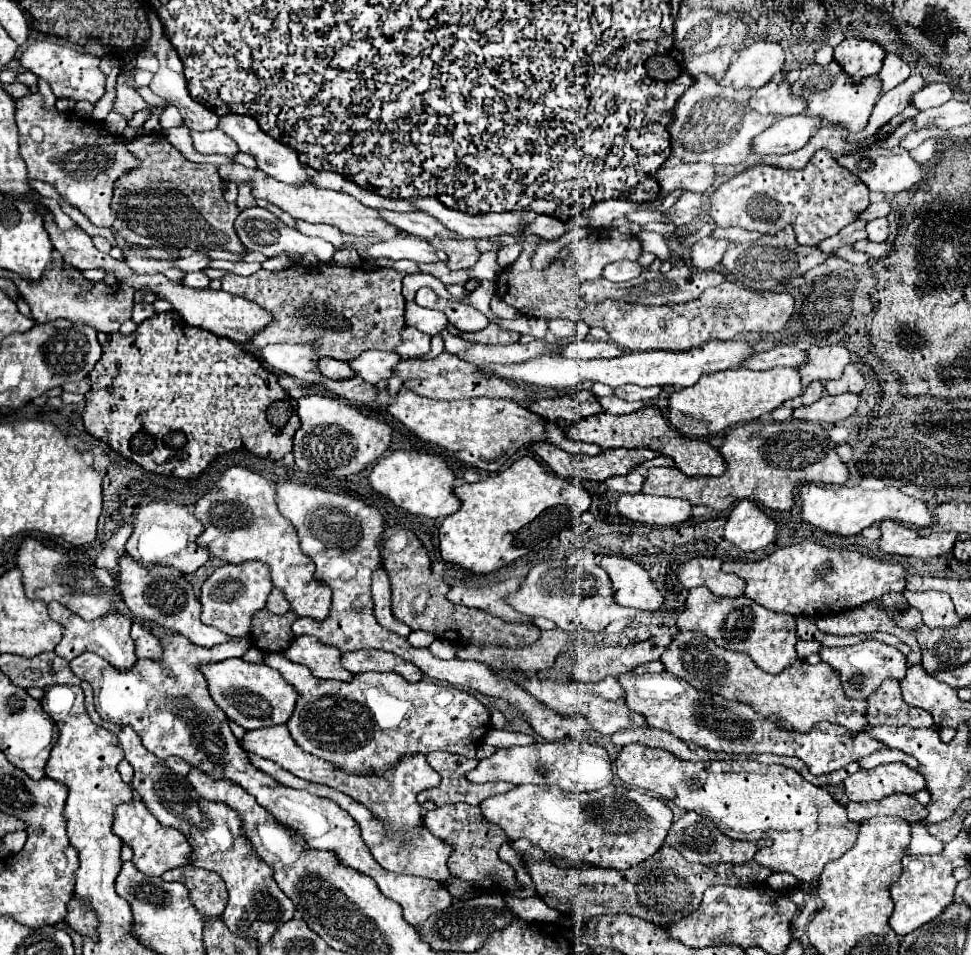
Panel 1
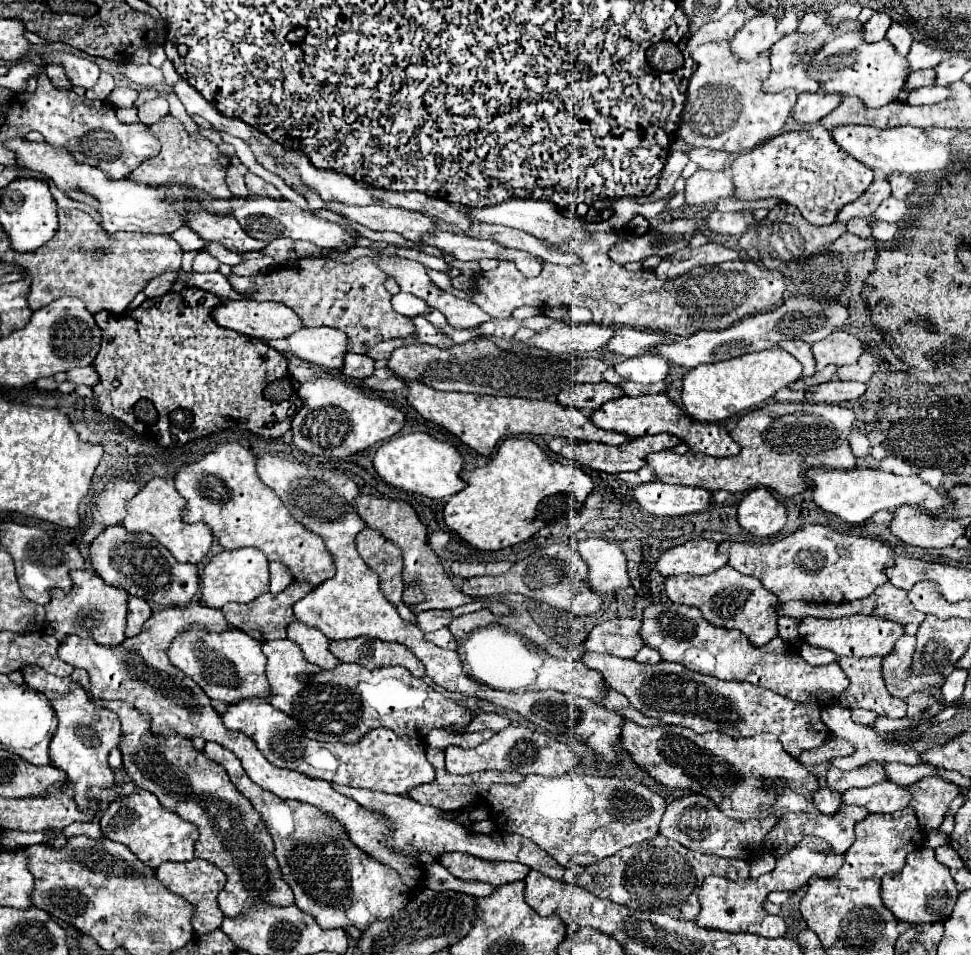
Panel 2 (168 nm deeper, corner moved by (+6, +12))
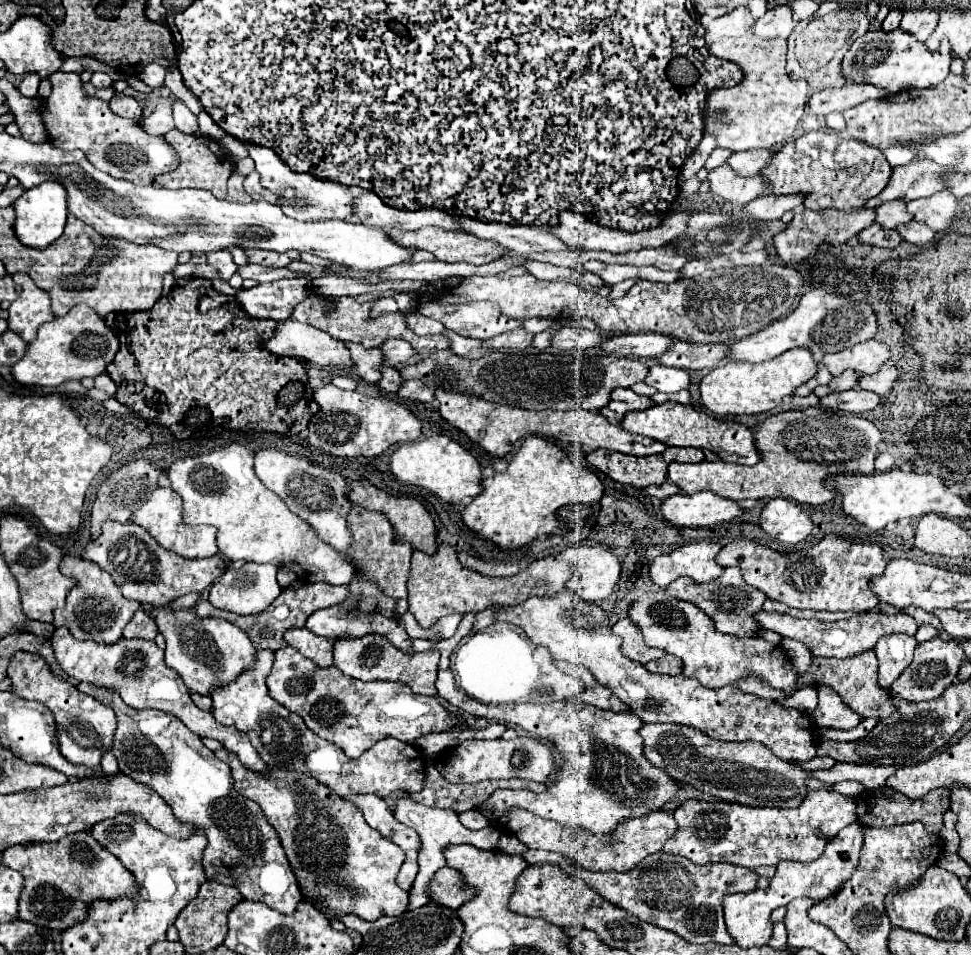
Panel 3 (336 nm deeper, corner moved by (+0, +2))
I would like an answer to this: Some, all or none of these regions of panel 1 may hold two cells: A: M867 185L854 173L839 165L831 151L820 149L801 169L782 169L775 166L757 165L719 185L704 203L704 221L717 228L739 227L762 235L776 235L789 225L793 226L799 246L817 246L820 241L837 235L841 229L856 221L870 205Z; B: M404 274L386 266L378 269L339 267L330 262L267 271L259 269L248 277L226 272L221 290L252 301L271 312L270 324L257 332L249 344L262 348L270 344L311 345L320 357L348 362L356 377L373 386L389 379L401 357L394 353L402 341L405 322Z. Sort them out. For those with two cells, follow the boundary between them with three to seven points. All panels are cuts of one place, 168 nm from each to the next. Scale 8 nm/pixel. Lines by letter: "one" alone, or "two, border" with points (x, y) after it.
A: one
B: two, border (393, 352), (367, 349), (348, 362)

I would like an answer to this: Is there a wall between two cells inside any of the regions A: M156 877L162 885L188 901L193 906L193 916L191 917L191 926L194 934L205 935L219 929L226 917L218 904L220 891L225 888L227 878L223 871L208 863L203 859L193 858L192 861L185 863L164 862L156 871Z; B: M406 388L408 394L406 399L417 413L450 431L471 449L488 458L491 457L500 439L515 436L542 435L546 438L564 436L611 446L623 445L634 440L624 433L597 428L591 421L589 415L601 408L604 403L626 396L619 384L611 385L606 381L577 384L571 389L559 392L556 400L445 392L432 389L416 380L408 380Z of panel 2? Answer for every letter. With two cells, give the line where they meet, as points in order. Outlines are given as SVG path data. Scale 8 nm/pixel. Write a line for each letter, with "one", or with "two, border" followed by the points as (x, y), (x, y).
A: one
B: two, border (556, 400), (558, 399), (562, 403), (581, 408), (588, 415)

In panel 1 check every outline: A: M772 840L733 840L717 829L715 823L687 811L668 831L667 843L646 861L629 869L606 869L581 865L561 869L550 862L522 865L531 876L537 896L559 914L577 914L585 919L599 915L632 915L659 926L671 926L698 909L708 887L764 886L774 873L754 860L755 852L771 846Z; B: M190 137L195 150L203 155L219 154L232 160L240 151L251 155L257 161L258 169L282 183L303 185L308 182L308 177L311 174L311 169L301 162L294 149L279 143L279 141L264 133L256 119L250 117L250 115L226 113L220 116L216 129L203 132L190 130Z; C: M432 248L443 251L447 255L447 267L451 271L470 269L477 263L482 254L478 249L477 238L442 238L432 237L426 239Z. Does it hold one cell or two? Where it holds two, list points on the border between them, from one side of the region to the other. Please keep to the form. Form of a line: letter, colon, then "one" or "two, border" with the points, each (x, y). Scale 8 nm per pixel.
A: two, border (667, 842), (684, 858), (696, 863), (744, 863), (747, 860), (753, 860)
B: two, border (217, 128), (222, 130), (234, 142), (239, 151)
C: one

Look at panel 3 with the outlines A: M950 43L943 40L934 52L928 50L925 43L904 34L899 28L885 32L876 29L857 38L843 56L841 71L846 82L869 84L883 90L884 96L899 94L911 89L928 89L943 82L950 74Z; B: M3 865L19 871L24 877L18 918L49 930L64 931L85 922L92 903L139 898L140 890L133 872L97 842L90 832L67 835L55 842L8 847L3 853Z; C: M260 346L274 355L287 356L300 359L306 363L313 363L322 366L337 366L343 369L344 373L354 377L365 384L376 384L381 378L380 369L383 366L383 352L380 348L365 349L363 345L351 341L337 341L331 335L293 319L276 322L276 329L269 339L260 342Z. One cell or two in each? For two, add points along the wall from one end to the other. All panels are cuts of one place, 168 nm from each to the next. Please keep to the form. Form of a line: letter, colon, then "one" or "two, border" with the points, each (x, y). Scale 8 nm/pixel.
A: one
B: one
C: two, border (344, 342), (349, 352), (351, 363), (343, 369)

